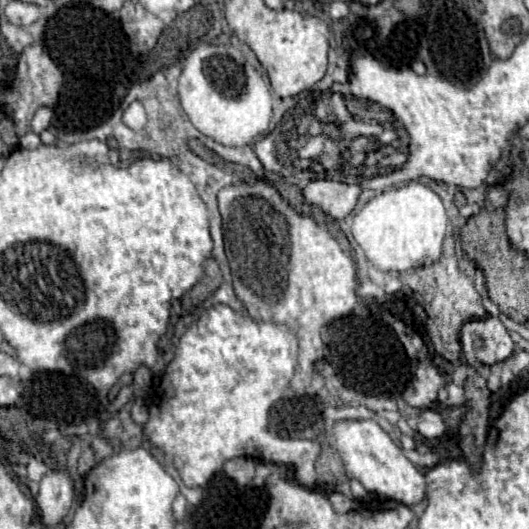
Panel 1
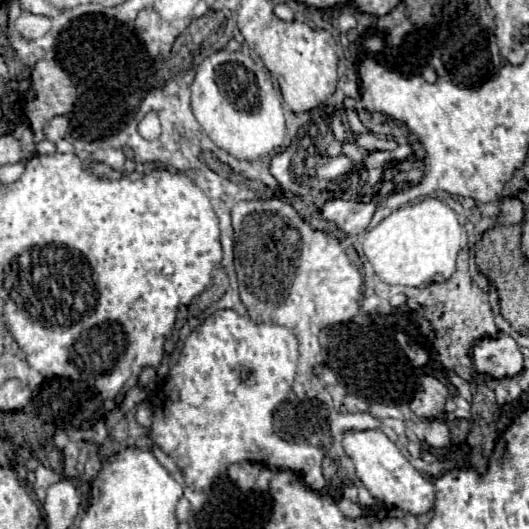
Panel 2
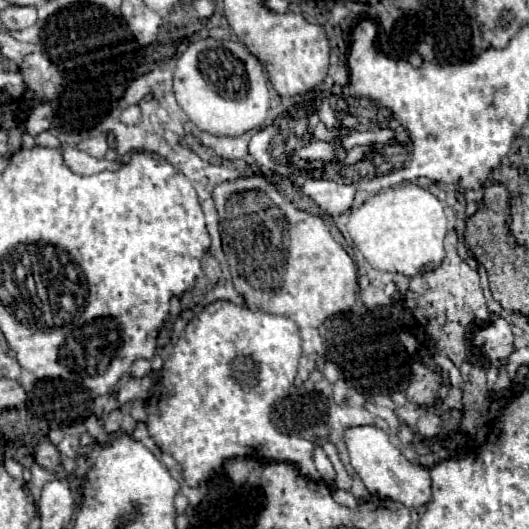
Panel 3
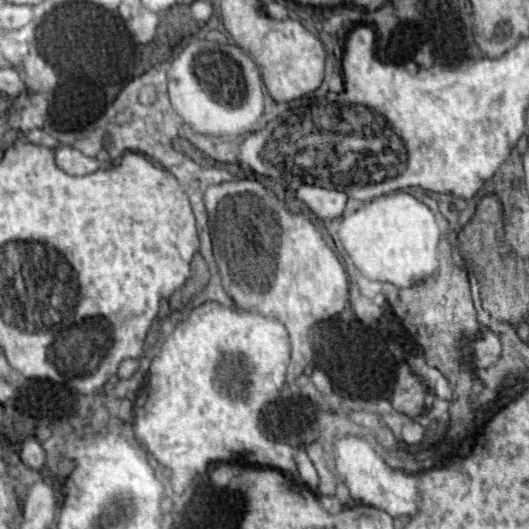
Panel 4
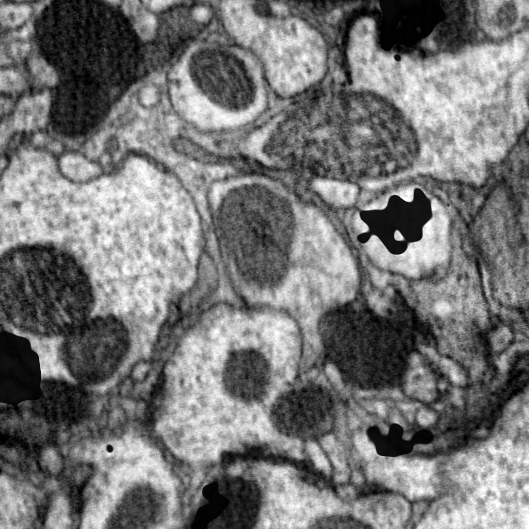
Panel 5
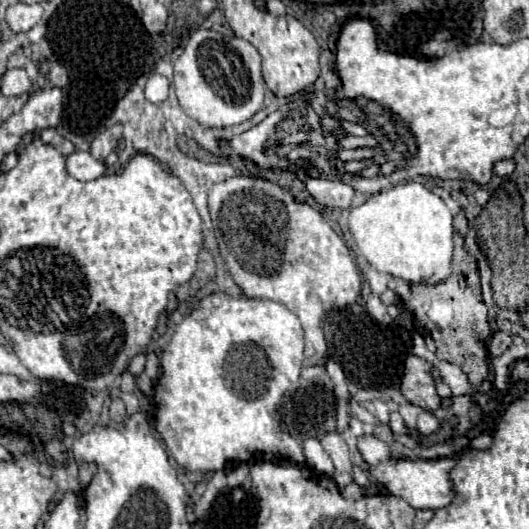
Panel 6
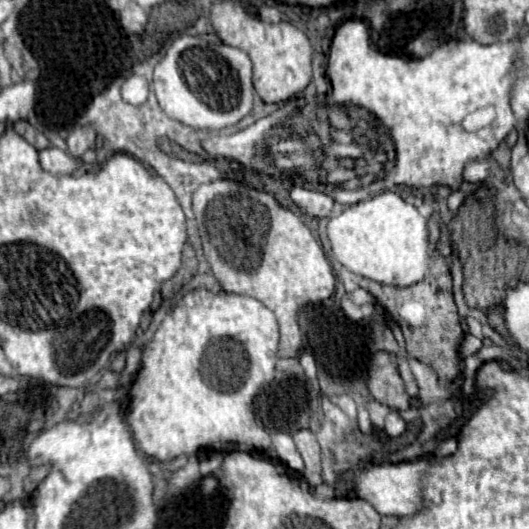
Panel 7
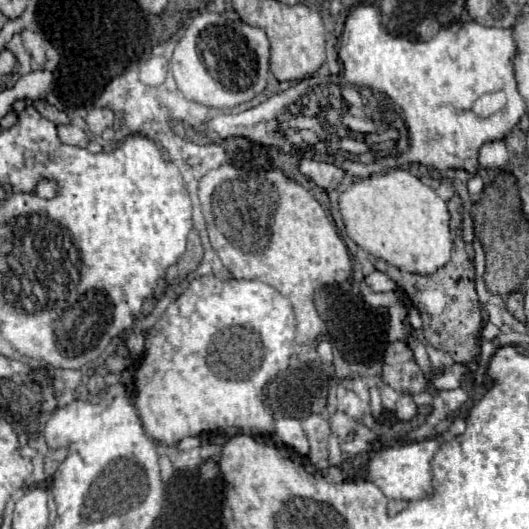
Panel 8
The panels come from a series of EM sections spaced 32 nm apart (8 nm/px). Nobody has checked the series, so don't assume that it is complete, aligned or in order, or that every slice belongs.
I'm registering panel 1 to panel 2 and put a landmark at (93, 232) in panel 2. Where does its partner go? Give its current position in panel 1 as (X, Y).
(76, 226)

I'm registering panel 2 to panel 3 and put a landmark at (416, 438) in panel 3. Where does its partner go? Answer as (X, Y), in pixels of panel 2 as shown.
(422, 447)

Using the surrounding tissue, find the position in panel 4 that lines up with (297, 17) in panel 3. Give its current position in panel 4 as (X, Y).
(294, 23)

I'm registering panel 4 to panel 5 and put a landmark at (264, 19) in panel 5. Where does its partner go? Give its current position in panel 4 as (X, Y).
(263, 21)

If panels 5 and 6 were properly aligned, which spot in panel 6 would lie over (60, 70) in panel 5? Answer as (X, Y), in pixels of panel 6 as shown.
(70, 70)

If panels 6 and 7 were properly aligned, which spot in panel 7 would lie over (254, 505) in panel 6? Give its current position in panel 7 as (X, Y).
(227, 494)

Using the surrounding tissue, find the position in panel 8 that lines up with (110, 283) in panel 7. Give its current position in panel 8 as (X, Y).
(113, 264)

